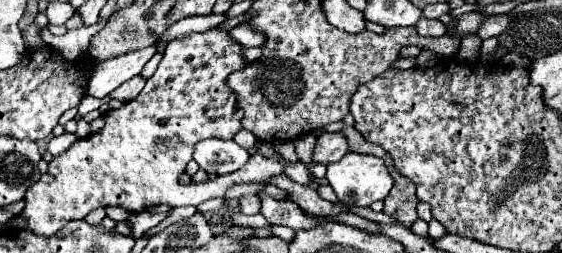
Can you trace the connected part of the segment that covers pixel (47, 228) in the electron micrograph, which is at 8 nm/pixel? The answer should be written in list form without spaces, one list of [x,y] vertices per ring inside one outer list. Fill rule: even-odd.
[[[213,27],[205,33],[191,33],[185,37],[173,39],[163,59],[151,79],[147,79],[143,91],[133,99],[123,103],[123,107],[115,111],[105,113],[105,127],[97,133],[91,133],[83,139],[77,139],[65,153],[59,157],[53,157],[49,163],[49,171],[35,183],[31,189],[27,189],[27,205],[23,209],[23,217],[27,219],[27,225],[33,233],[39,235],[53,235],[57,233],[65,223],[73,219],[85,219],[85,215],[99,207],[117,205],[131,213],[145,211],[153,205],[171,205],[171,207],[183,207],[183,205],[199,205],[213,197],[223,197],[225,191],[235,183],[265,183],[267,177],[273,177],[275,173],[283,173],[285,165],[277,159],[268,159],[259,153],[250,156],[241,173],[218,176],[205,181],[205,183],[189,183],[179,185],[179,175],[185,171],[187,163],[193,157],[193,147],[209,137],[219,139],[233,139],[241,129],[243,109],[237,107],[237,95],[233,89],[227,87],[227,77],[233,71],[239,71],[247,67],[247,59],[243,57],[243,45],[231,39],[227,29]]]

